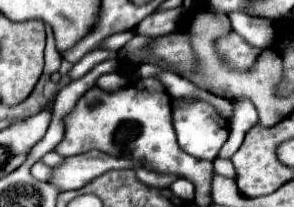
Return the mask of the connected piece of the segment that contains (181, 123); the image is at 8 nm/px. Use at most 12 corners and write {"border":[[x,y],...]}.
{"border":[[208,101],[172,107],[178,145],[214,161],[228,121]]}

